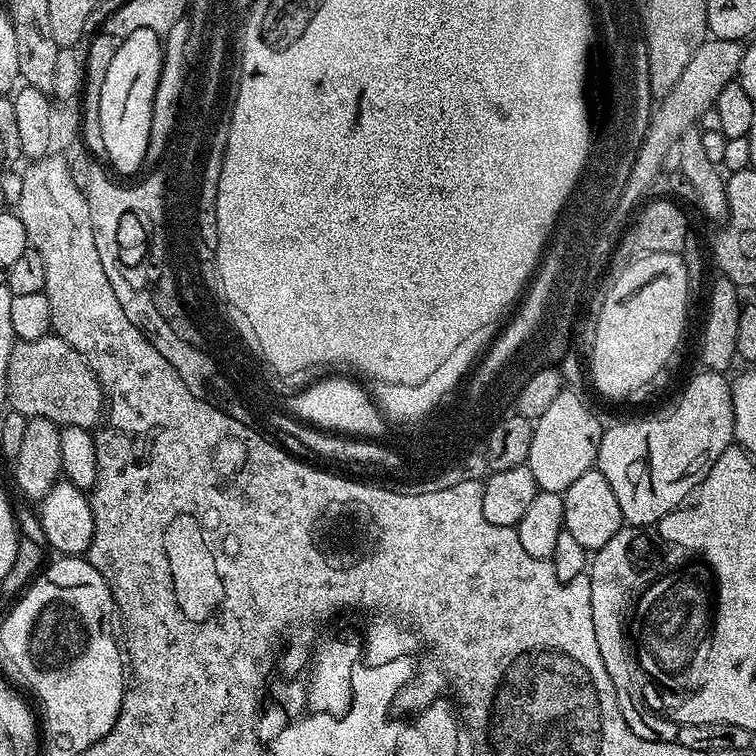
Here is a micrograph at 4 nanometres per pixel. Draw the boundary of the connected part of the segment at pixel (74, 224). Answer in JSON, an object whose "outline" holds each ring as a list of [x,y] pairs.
{"outline":[[[49,154],[43,156],[40,160],[31,161],[31,163],[27,165],[28,169],[23,169],[22,198],[16,205],[14,205],[15,211],[18,213],[20,221],[22,222],[22,226],[26,226],[29,245],[34,250],[38,250],[38,254],[42,254],[42,262],[46,266],[46,286],[44,287],[43,292],[50,302],[52,332],[55,333],[55,335],[62,337],[62,339],[74,350],[84,353],[84,359],[92,365],[96,377],[98,377],[99,380],[140,380],[140,372],[152,372],[152,366],[156,364],[156,352],[152,345],[147,343],[144,337],[137,333],[134,322],[130,322],[126,318],[126,310],[122,310],[122,306],[118,306],[118,298],[114,298],[114,290],[110,286],[110,278],[106,278],[106,270],[102,270],[102,258],[98,258],[98,246],[94,246],[94,230],[92,229],[88,198],[84,195],[78,180],[75,180],[75,178],[72,177],[72,172],[68,169],[67,162],[60,156],[63,155]]]}

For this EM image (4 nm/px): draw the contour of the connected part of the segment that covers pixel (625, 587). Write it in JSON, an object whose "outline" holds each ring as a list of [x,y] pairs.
{"outline":[[[636,526],[621,527],[620,532],[614,534],[614,538],[610,538],[610,542],[606,542],[606,546],[595,549],[586,569],[586,575],[590,582],[590,614],[594,618],[594,638],[598,642],[598,654],[602,654],[602,663],[606,666],[606,674],[610,674],[612,680],[620,682],[616,685],[616,697],[618,706],[622,710],[622,718],[626,718],[626,726],[630,726],[630,730],[634,730],[634,734],[638,734],[638,738],[646,738],[646,742],[673,742],[676,739],[678,727],[676,723],[653,712],[648,706],[645,693],[640,693],[638,685],[623,684],[623,680],[627,676],[637,675],[638,672],[633,653],[630,651],[630,640],[626,635],[626,617],[629,615],[630,605],[633,603],[634,593],[637,591],[636,583],[640,580],[640,564],[636,561],[636,547],[640,544],[640,532],[641,529]]]}

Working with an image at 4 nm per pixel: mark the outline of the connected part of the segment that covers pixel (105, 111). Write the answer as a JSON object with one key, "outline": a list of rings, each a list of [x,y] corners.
{"outline":[[[151,29],[134,30],[134,34],[123,40],[110,58],[110,66],[103,75],[98,118],[102,122],[106,160],[107,163],[112,163],[113,173],[121,172],[124,176],[132,176],[140,167],[145,167],[151,134],[152,107],[163,67],[162,38]]]}

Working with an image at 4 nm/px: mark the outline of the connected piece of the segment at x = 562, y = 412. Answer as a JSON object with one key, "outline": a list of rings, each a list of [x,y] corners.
{"outline":[[[571,390],[560,392],[546,414],[534,421],[527,466],[534,474],[537,489],[562,494],[581,474],[589,472],[596,463],[604,431],[599,418],[584,405],[582,397],[575,396]]]}

